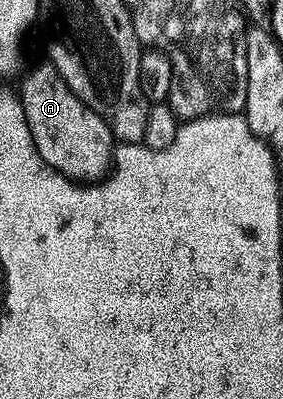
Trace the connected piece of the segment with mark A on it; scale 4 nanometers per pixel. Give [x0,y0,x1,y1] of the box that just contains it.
[19,64,115,184]

